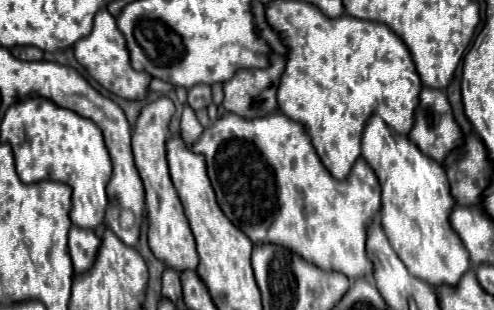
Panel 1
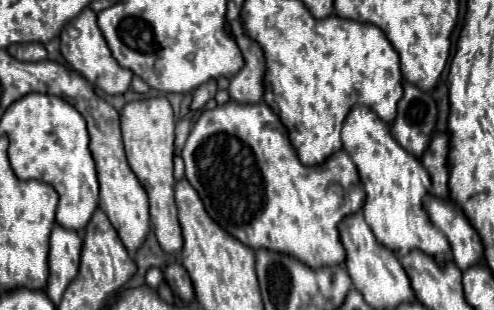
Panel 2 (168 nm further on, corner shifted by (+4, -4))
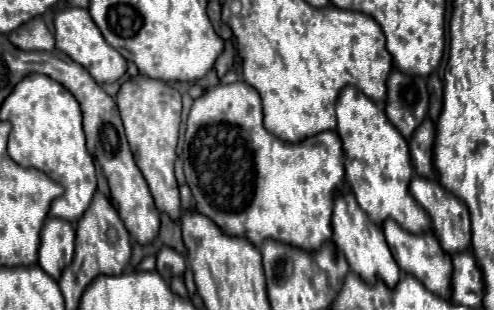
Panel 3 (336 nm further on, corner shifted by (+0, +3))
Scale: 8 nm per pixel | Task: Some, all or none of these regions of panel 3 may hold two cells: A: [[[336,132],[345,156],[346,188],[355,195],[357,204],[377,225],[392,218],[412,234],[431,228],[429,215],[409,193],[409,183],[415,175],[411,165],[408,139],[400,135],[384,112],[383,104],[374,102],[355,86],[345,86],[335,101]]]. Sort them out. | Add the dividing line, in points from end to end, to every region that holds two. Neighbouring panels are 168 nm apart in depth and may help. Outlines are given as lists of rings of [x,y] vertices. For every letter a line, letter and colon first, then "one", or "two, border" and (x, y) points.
A: one

